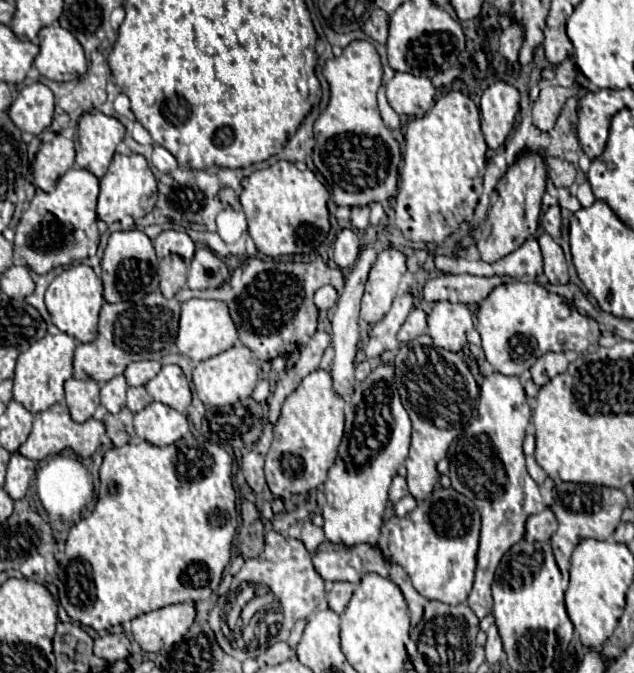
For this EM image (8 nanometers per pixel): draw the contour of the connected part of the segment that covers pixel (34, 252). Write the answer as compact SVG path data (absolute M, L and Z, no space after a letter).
M82 168L68 170L50 194L36 190L36 196L22 214L14 236L14 250L36 274L46 274L58 266L68 266L74 260L84 260L96 254L100 239L96 228L98 194L98 178Z

